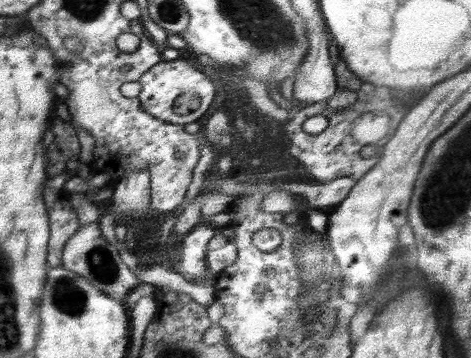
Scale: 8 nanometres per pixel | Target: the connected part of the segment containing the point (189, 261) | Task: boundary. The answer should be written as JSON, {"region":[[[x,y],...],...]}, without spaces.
{"region":[[[198,225],[194,227],[182,241],[182,251],[180,253],[181,260],[177,265],[173,265],[172,268],[176,272],[194,274],[198,281],[194,279],[196,283],[204,286],[213,286],[212,283],[208,283],[204,276],[206,270],[208,270],[207,260],[207,246],[210,239],[214,237],[215,229],[209,227],[209,225]]]}

